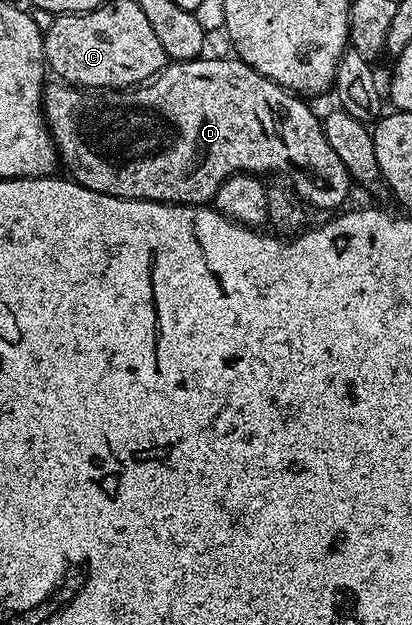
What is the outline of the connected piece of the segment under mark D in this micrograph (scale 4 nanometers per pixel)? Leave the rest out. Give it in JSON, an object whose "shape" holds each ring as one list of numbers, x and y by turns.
{"shape":[[230,57,231,59,207,58,190,59,184,63,168,62,167,66,154,79,130,89,107,89,100,93,95,89,72,87,71,84,62,81,48,82,43,93,43,113,47,121,47,128,51,130,55,147,59,151,62,166,64,168,67,166,66,174,73,177,75,182,83,187,93,189,97,193,116,195,122,199,148,199,154,203,207,205,214,200,217,189,221,189,221,185,229,177,241,174,267,177,270,171,283,171,286,169,287,163,291,163,289,186,299,194,299,198,308,208,320,207,323,211,332,210,331,212,342,208,344,206,342,203,346,201,351,187,353,188,353,180,349,169,345,169,341,157,337,157,337,153,333,153,333,145,329,145,329,141,325,137,320,116,315,116,311,112,310,105,307,104,310,102,304,101,300,96,288,91,287,88,265,78,264,75,254,71,248,63,243,62,238,57]]}

